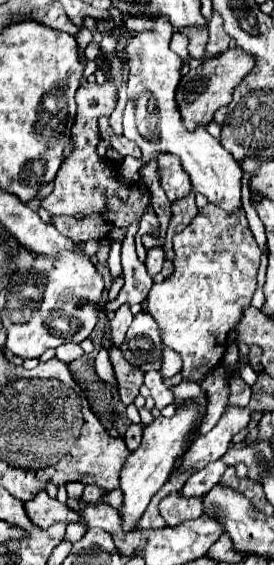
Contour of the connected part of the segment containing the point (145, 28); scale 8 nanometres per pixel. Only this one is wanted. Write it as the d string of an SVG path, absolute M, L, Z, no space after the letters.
M123 17L123 25L119 27L119 31L123 33L121 37L117 37L117 43L125 47L125 63L129 67L129 75L127 75L127 85L129 85L129 101L127 101L127 109L123 115L123 135L127 139L133 139L141 151L143 151L143 163L151 161L153 157L161 155L161 153L171 153L175 157L179 157L183 171L191 177L191 185L197 193L205 195L211 203L219 205L221 209L225 209L227 213L233 213L241 207L241 167L239 163L233 161L233 155L219 143L219 139L215 139L213 135L209 135L209 131L203 125L197 125L195 129L185 129L187 125L183 125L183 117L179 113L179 105L175 101L175 93L177 93L177 85L181 81L181 67L183 67L183 59L171 51L169 41L173 37L173 27L167 21L167 17Z

